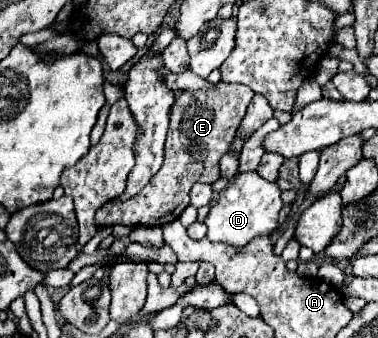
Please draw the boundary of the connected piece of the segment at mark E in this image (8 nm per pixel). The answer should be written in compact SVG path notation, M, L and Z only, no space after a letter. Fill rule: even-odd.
M218 82L206 92L180 92L170 108L170 130L166 138L164 164L150 178L150 182L130 200L106 202L96 212L98 226L164 226L176 220L190 204L188 192L196 182L208 182L210 170L220 170L218 162L232 144L238 124L242 122L246 108L254 92L242 84Z

